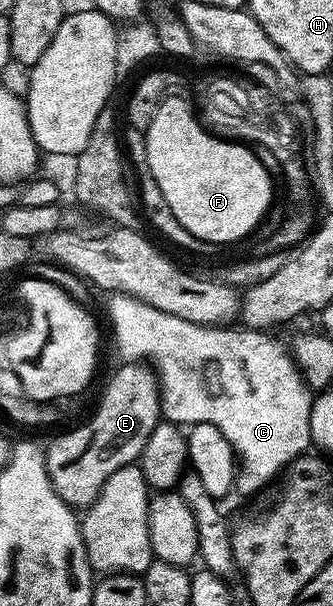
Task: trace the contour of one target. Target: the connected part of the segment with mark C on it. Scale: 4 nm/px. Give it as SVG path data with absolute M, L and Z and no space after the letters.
M116 293L109 299L112 300L108 303L108 315L112 318L112 331L116 334L121 360L147 361L154 368L162 392L162 415L167 422L177 425L205 423L222 429L222 437L230 441L237 460L242 461L238 483L241 488L244 486L246 494L262 490L279 471L281 474L289 463L309 450L314 395L300 376L300 370L285 344L283 347L260 329L235 331L232 325L203 327L182 321L182 317L159 311L133 295Z

